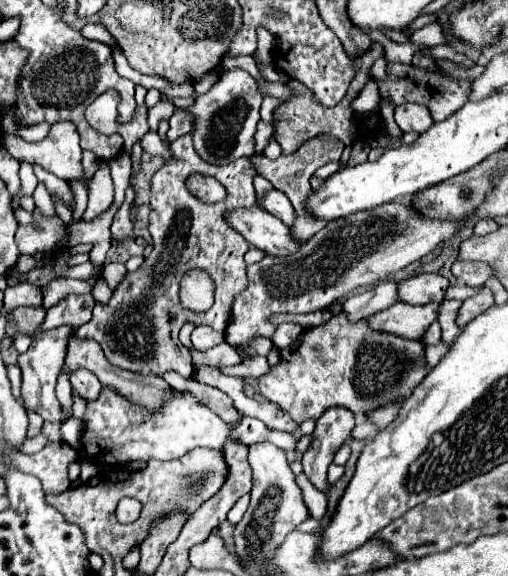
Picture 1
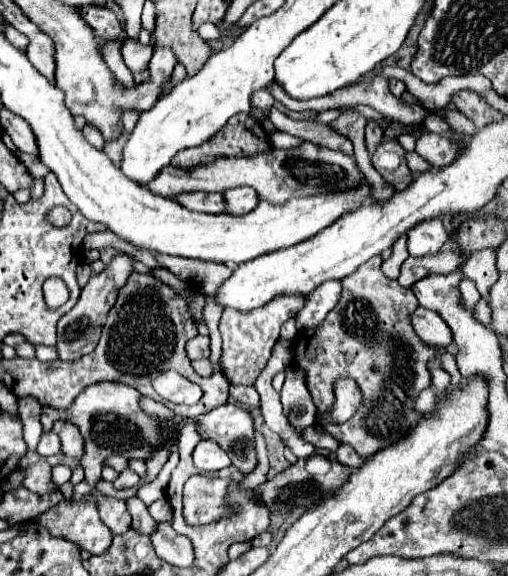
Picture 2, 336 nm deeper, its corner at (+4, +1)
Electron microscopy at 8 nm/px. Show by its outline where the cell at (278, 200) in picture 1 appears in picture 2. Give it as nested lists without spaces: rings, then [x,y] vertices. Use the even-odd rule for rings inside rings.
[[[234,187],[224,193],[226,195],[226,211],[232,215],[244,215],[246,211],[252,211],[260,203],[260,195],[252,187]]]

